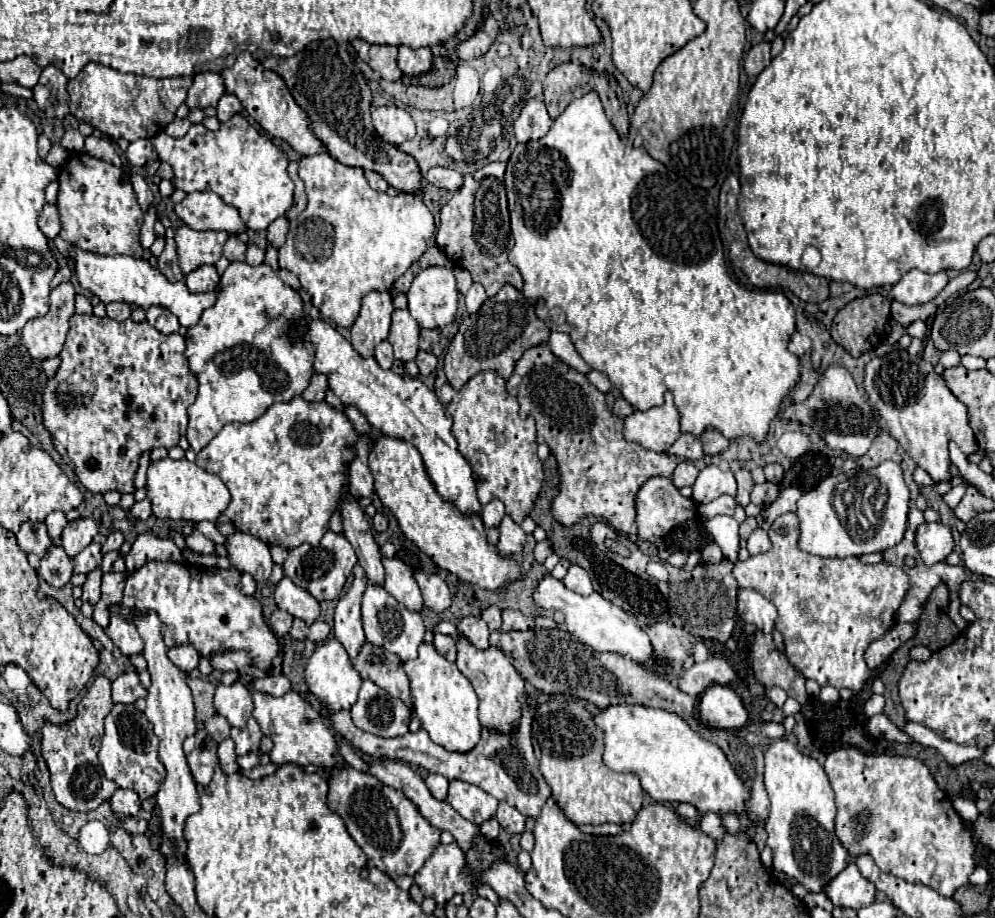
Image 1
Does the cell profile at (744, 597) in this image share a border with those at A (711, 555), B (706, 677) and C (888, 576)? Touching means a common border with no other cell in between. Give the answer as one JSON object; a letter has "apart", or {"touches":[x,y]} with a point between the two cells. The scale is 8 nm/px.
{"A":"apart","B":"apart","C":{"touches":[764,597]}}

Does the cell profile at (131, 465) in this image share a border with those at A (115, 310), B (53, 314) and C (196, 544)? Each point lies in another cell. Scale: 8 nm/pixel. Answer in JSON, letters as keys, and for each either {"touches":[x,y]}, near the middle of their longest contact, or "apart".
{"A":{"touches":[117,319]},"B":{"touches":[67,334]},"C":"apart"}

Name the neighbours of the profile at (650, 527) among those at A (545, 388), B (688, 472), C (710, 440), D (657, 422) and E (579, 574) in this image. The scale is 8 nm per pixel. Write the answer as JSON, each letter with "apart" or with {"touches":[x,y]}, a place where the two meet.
{"A":{"touches":[637,492]},"B":{"touches":[673,483]},"C":"apart","D":"apart","E":"apart"}

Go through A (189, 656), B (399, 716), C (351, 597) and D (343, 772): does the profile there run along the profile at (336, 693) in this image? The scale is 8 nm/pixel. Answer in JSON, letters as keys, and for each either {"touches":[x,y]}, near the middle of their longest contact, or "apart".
{"A":"apart","B":{"touches":[357,695]},"C":{"touches":[342,645]},"D":"apart"}

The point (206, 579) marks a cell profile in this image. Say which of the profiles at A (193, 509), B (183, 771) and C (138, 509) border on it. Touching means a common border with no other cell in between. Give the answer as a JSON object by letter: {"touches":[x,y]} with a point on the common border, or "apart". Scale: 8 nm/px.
{"A":"apart","B":{"touches":[145,614]},"C":"apart"}

